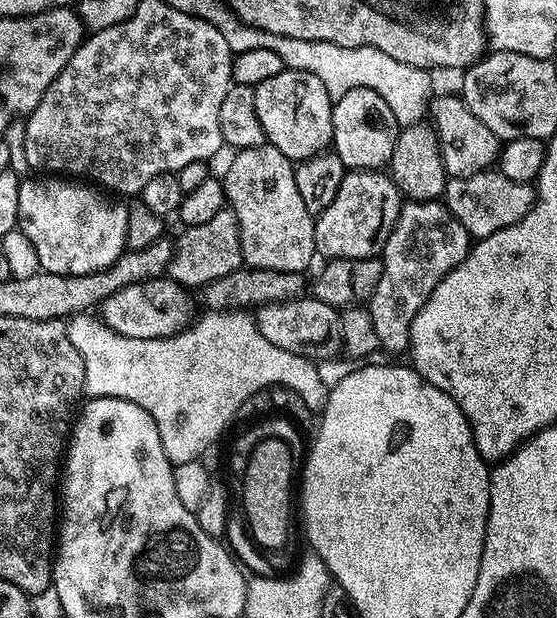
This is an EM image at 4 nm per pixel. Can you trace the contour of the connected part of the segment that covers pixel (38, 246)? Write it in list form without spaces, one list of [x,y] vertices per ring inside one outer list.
[[[68,178],[32,179],[36,180],[21,179],[16,223],[30,238],[41,269],[63,276],[107,271],[126,250],[129,205],[112,205],[103,191]]]

